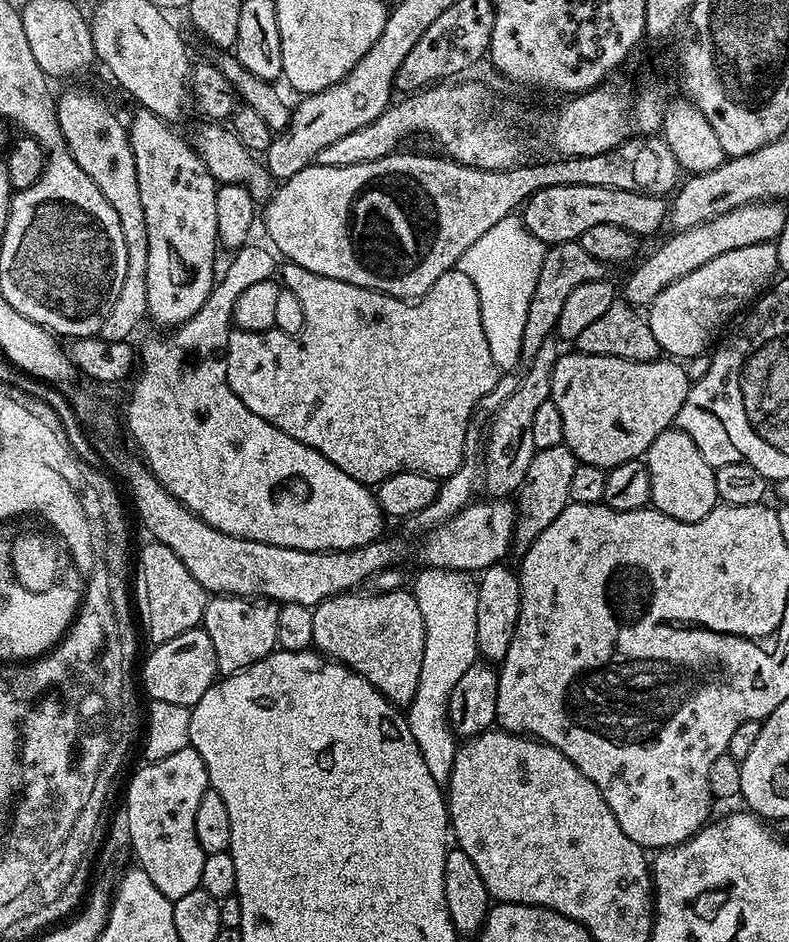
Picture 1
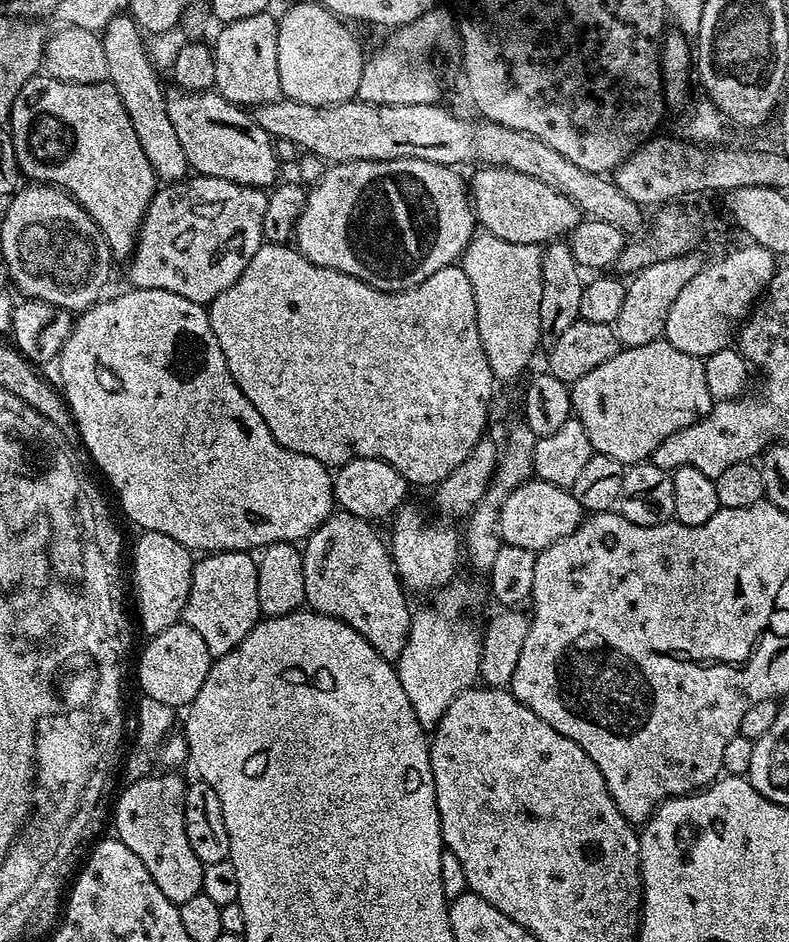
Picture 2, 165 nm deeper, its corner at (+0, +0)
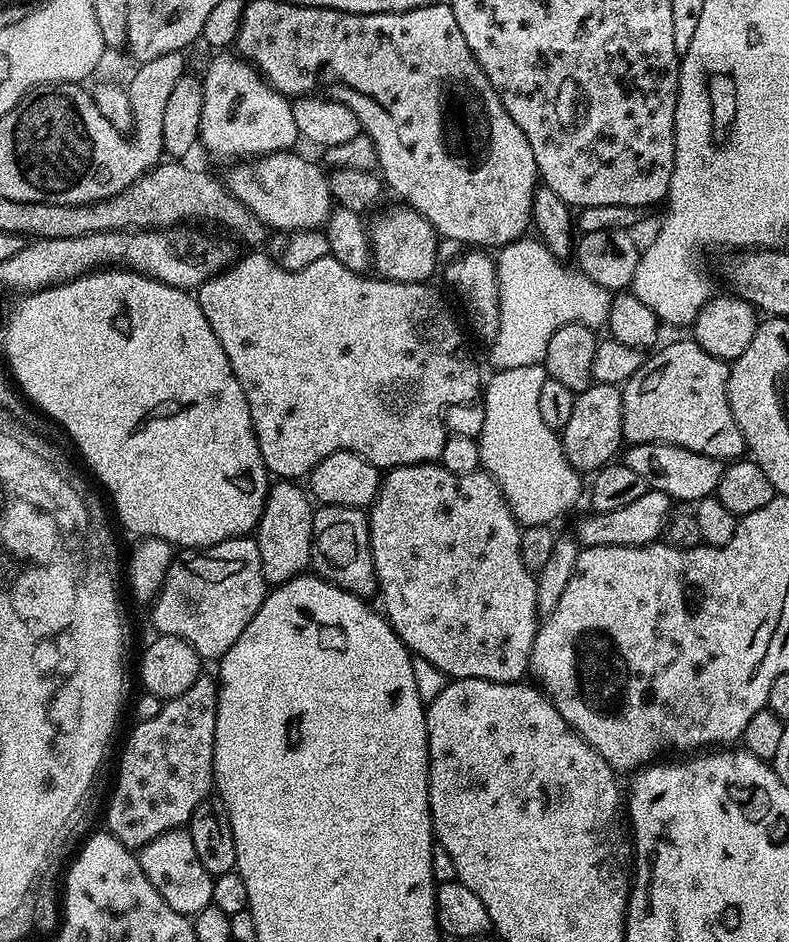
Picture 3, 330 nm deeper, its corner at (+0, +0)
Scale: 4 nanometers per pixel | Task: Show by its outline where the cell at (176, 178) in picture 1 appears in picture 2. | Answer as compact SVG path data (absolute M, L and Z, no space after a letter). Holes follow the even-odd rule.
M121 14L106 25L102 39L106 50L108 80L118 90L118 98L122 98L126 114L130 114L130 122L138 134L138 142L142 142L142 150L146 150L146 158L150 158L152 169L164 182L185 179L190 172L188 159L182 150L182 142L178 142L178 134L174 134L166 88L160 85L160 76L148 57L148 48L144 45L145 33L131 15Z

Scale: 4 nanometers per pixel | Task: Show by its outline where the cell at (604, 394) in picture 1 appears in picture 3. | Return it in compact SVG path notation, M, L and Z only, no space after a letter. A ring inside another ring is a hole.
M687 339L676 340L665 348L657 347L651 353L653 356L649 355L641 368L622 384L622 430L625 441L628 444L673 444L715 460L731 462L745 455L746 445L728 401L729 365L706 354L695 339Z

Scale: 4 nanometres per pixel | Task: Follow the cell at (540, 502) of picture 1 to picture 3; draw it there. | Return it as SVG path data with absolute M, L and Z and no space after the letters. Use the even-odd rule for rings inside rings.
M594 382L586 390L576 393L570 422L566 422L562 429L562 443L570 466L574 466L581 474L595 474L605 464L615 461L625 443L621 389L614 384Z

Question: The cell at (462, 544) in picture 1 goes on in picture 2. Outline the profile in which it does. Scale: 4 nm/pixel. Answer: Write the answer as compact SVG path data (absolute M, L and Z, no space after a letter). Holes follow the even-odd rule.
M530 478L506 498L500 511L500 538L504 544L522 546L522 550L537 553L574 534L585 519L584 508L571 490L554 486L554 482Z

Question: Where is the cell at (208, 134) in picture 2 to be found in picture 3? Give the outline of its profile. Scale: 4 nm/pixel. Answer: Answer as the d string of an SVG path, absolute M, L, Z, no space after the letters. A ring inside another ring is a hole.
M289 150L248 158L233 163L226 175L226 187L232 196L246 205L264 223L265 229L280 234L319 229L334 207L325 169L298 153Z

